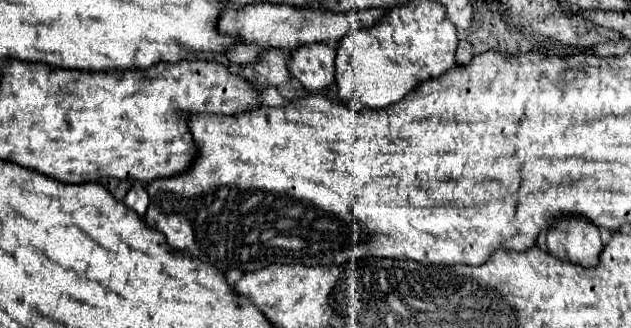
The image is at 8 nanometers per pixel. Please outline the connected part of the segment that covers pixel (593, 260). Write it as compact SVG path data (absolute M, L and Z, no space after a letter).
M565 217L553 225L545 243L549 255L579 263L583 267L595 267L603 251L599 229L585 219Z

